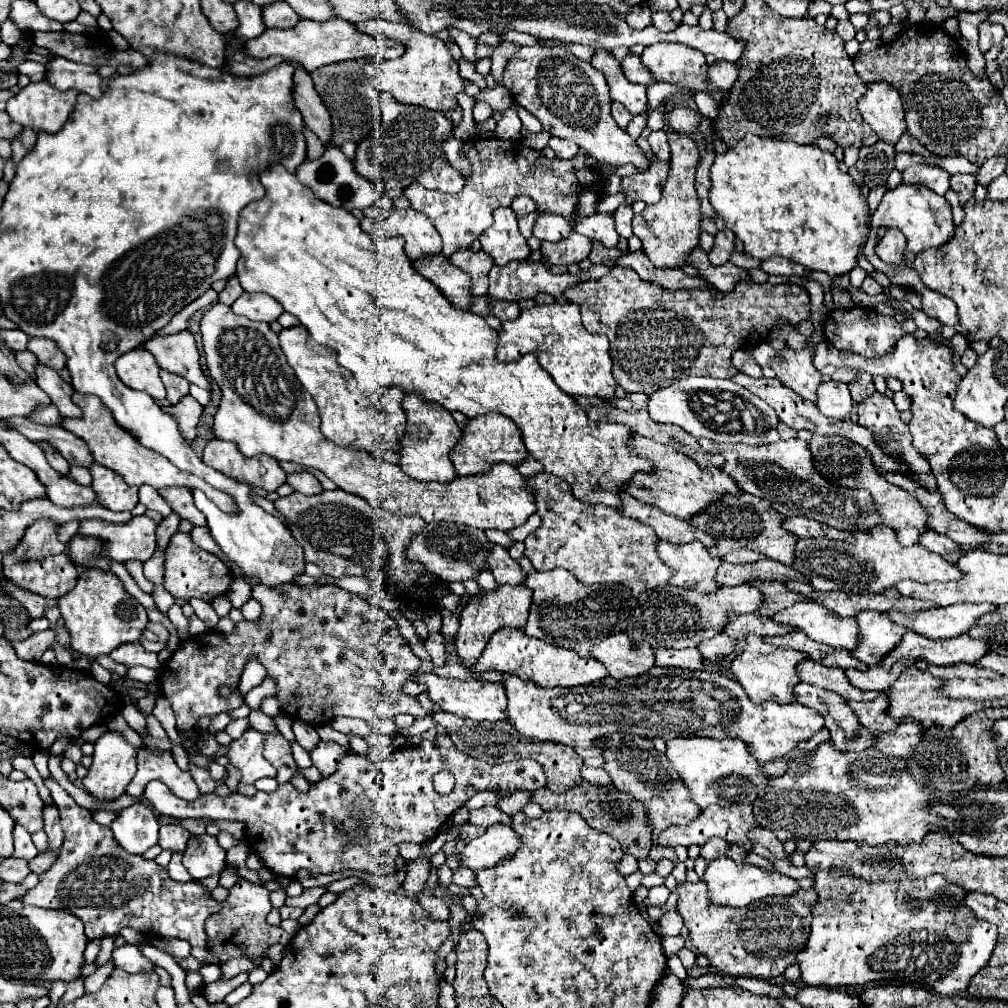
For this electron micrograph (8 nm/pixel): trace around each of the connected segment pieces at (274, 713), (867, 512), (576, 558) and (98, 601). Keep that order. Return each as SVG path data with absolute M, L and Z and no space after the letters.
M271 696L271 698L265 698L265 700L263 700L261 712L263 712L265 716L269 716L273 722L275 722L275 718L281 714L281 710L279 710L279 704L275 702L275 698L273 698L273 696Z
M799 438L779 440L771 446L717 444L717 450L727 460L723 470L727 470L727 474L739 482L741 490L759 498L767 498L783 516L805 516L845 532L869 532L883 524L871 494L867 490L843 488L823 478L815 470L809 444Z
M541 472L533 478L529 478L529 484L535 490L535 500L537 500L537 514L543 518L543 526L539 530L535 530L533 534L527 536L525 540L525 556L533 562L533 568L537 572L545 572L545 570L553 570L553 568L565 568L569 570L579 582L591 586L591 584L623 584L627 588L631 588L633 596L639 596L645 590L655 590L655 588L663 588L669 578L675 574L673 568L665 566L661 562L661 558L657 556L655 544L659 542L659 538L655 536L655 532L637 522L635 518L623 516L613 508L607 506L583 506L579 500L573 498L571 494L571 486L567 482L563 482L561 478Z
M85 570L77 586L65 596L57 600L61 616L65 618L65 626L71 632L71 644L77 654L87 658L97 658L101 654L111 654L115 648L127 642L139 642L147 628L147 612L145 608L127 594L123 582L105 570Z

